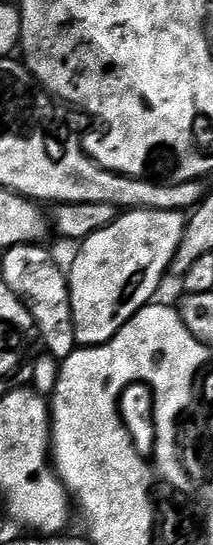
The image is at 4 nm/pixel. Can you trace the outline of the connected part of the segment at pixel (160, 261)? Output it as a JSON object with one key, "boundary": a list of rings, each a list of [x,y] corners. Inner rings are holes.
{"boundary":[[[123,211],[114,221],[78,244],[79,252],[69,266],[67,283],[71,286],[73,329],[79,347],[99,347],[108,343],[124,325],[156,298],[163,278],[168,278],[187,219],[181,211]]]}

